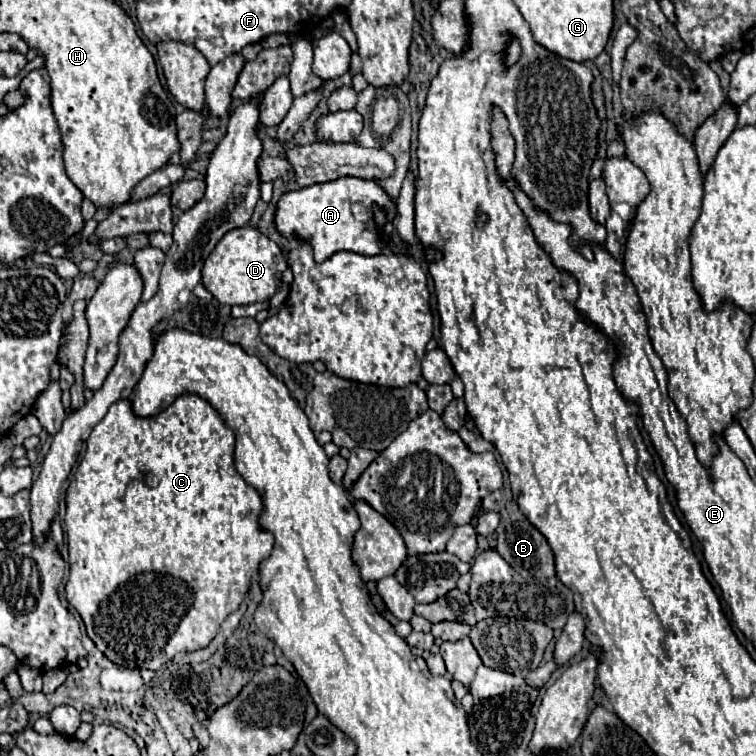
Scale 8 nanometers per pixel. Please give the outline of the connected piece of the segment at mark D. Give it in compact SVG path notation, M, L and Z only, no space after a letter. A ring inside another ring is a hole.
M241 226L227 232L203 266L205 288L223 304L247 306L253 302L267 302L277 292L277 276L287 270L281 248L261 234L257 228Z

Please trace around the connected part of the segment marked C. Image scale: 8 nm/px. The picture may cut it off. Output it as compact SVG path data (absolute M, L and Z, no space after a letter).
M195 394L179 396L173 402L173 410L165 410L159 416L141 418L133 414L131 400L117 400L105 414L105 418L93 428L87 438L87 452L73 480L67 488L67 514L65 514L65 530L69 538L69 582L67 582L67 600L81 614L87 634L95 642L95 646L115 664L125 668L149 668L159 670L169 658L177 652L191 652L205 648L217 634L219 624L239 608L247 590L251 572L259 568L259 562L269 558L273 550L273 534L259 530L259 514L261 514L261 498L255 488L247 486L247 482L237 474L233 466L233 450L235 450L235 434L223 424L221 416L211 408L211 404Z

